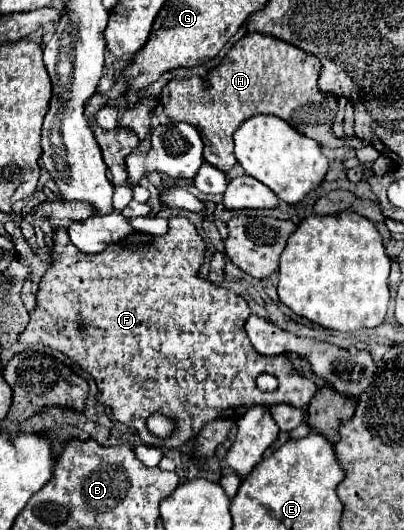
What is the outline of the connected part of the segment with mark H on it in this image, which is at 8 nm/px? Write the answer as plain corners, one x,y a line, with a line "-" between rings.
247,33
243,35
227,53
223,63
207,73
207,77
187,77
187,79
171,79
163,91
161,91
161,103
165,107
165,113
171,121
185,121
197,127
197,131
203,137
205,151
203,159
215,165
221,171
229,171
237,159
233,155
233,131
249,117
265,113
265,115
277,115
279,119
287,121
291,127
295,127
299,133
315,139
323,147
343,147
343,139
337,139
331,131
333,119
339,111
339,99
333,93
323,93
317,85
321,73
321,61
305,53
303,49
297,49
273,35
263,35
263,33

